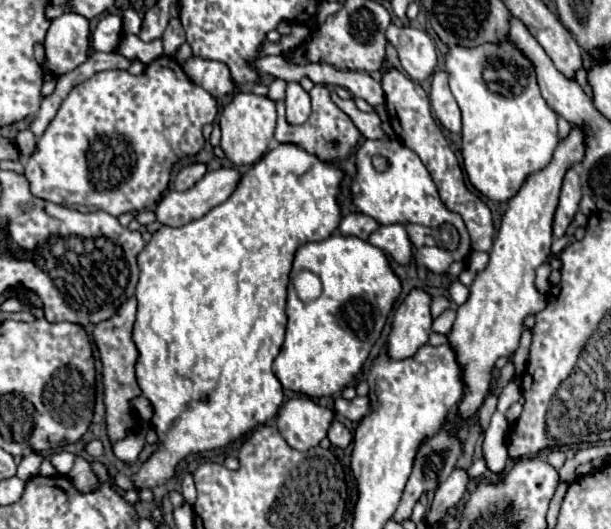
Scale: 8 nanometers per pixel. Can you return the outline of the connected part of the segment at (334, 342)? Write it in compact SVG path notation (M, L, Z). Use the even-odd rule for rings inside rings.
M336 233L324 241L306 243L298 247L294 255L294 263L292 263L290 283L288 283L286 339L280 347L278 357L274 359L274 375L278 377L282 387L308 395L308 397L330 397L334 393L340 393L362 369L364 361L370 355L370 349L380 339L388 313L398 295L400 295L400 279L390 269L386 255L378 247L358 237L344 237ZM300 271L312 271L320 277L322 295L316 301L304 303L298 299L292 279L294 279L294 273L300 273Z

